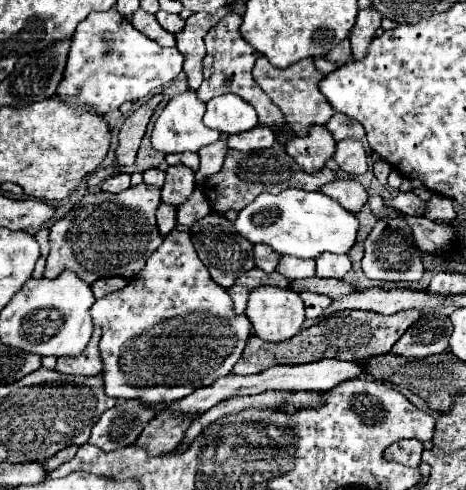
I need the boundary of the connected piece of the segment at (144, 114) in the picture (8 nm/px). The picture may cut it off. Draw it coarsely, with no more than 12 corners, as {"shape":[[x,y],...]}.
{"shape":[[153,96],[121,126],[117,164],[135,162],[147,124],[163,100]]}

